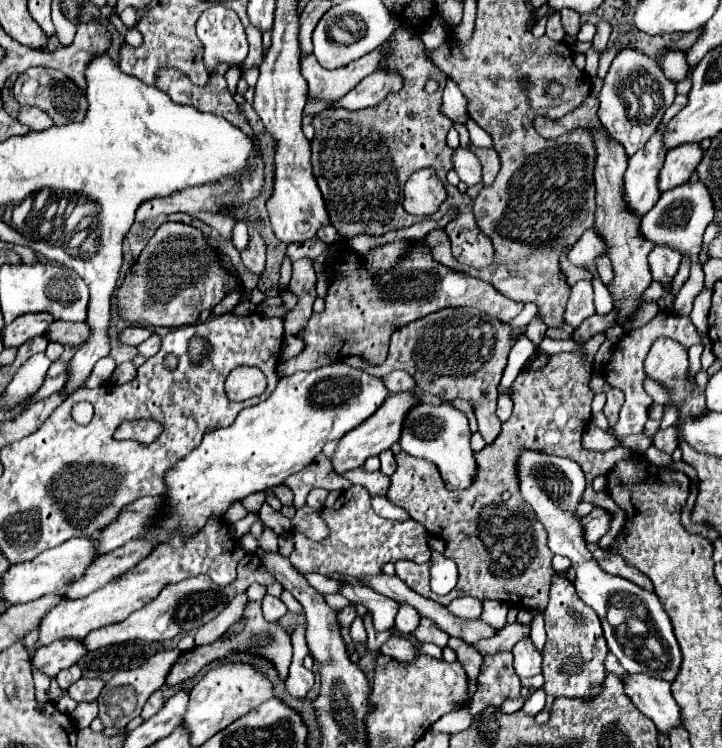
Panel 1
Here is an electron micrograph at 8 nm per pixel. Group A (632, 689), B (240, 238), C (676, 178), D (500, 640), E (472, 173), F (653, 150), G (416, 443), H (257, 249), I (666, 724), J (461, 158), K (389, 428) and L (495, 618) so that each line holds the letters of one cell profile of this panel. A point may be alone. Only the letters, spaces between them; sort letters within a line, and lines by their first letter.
A I
B
C
D
E J
F
G
H
K
L

